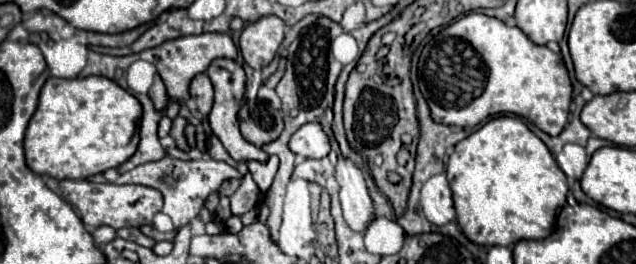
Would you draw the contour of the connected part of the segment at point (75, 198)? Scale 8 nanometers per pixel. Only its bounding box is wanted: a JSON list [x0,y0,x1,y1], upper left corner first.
[59,179,163,229]

